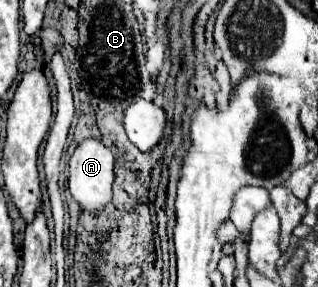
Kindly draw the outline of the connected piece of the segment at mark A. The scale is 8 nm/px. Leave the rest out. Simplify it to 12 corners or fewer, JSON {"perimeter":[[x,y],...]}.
{"perimeter":[[83,139],[69,159],[69,189],[83,209],[111,201],[113,153]]}

